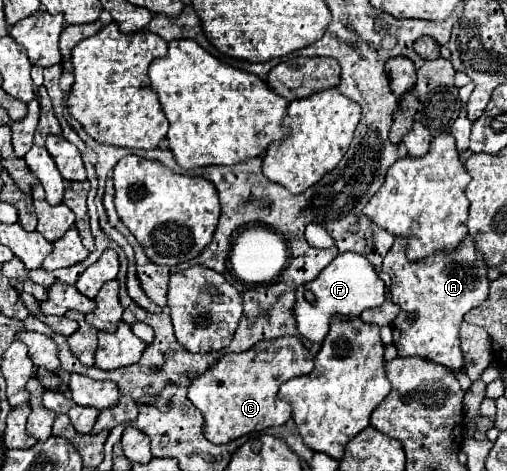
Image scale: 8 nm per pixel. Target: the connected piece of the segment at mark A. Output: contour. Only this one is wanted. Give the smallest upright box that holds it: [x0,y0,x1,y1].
[382,237,490,369]

